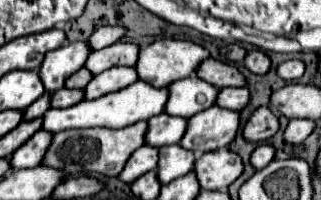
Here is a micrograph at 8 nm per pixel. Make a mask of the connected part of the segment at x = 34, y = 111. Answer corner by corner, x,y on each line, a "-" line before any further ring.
43,93
33,105
29,105
25,111
23,111
23,121
33,121
33,119
39,119
43,117
43,113
49,109
49,93

